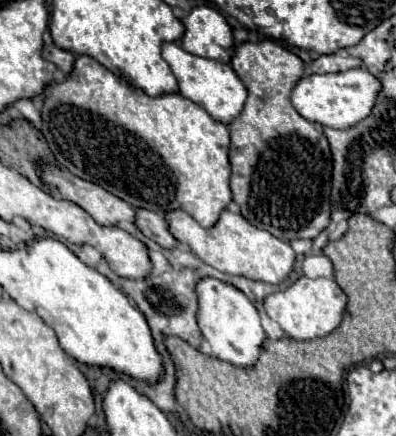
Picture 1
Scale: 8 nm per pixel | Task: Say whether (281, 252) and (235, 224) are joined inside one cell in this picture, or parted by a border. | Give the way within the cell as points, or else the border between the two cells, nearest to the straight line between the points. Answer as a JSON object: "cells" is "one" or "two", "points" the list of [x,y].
{"cells":"one","points":[[259,239]]}

